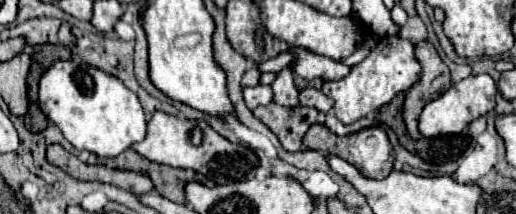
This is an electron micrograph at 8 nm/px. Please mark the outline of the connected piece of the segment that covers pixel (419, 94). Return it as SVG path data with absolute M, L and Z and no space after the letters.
M428 40L416 44L416 60L422 66L422 78L414 88L410 88L410 92L406 92L404 100L404 122L414 140L422 138L418 132L418 116L422 108L450 88L450 70Z

